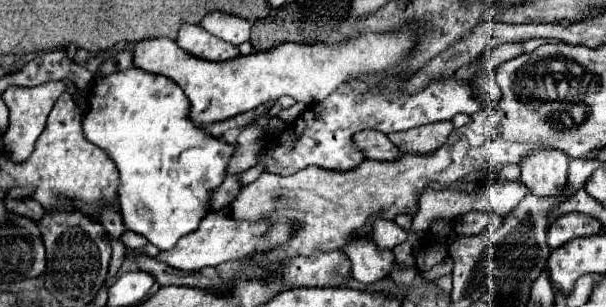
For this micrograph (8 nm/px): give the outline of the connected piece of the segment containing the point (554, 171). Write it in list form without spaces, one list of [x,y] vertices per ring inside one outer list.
[[[543,149],[521,161],[521,181],[537,197],[557,195],[567,183],[569,159],[559,149]]]

